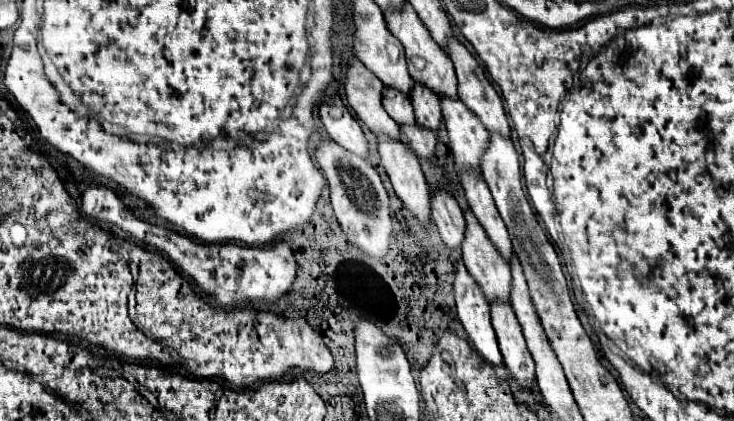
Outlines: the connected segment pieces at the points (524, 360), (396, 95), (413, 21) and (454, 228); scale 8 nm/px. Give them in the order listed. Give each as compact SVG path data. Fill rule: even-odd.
M491 307L491 321L505 367L511 371L519 387L531 389L535 385L535 361L527 349L527 341L515 313L509 311L509 307Z
M385 87L383 107L399 125L415 125L413 103L407 95L401 95L401 91L393 91L391 87Z
M409 7L409 11L397 11L397 15L385 15L385 19L389 23L391 33L405 47L405 55L407 55L411 77L417 83L421 83L427 89L431 89L433 93L457 101L459 95L457 95L457 77L455 77L453 61L441 51L441 47L437 47L437 43L433 43L433 39L429 39L429 31L425 31L425 25L421 23L421 19L417 19L417 13L413 11L413 7Z
M437 191L435 197L431 197L431 211L445 247L459 249L465 237L465 217L457 201L449 193Z

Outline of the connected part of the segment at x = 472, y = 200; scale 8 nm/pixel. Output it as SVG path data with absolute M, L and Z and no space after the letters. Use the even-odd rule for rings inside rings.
M461 179L461 185L465 189L465 197L469 203L469 209L485 229L491 243L497 247L501 257L511 265L513 259L513 245L507 233L507 227L503 219L499 217L499 211L493 203L491 191L483 179Z

